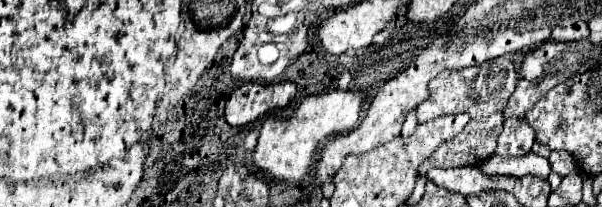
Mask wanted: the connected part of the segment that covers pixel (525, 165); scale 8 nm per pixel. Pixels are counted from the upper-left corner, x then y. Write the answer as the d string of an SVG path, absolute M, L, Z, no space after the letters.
M528 152L518 158L492 156L488 164L482 164L482 170L486 170L488 174L502 174L502 176L532 176L534 174L542 178L548 178L552 172L548 160L546 164L540 166L540 156L534 152Z

